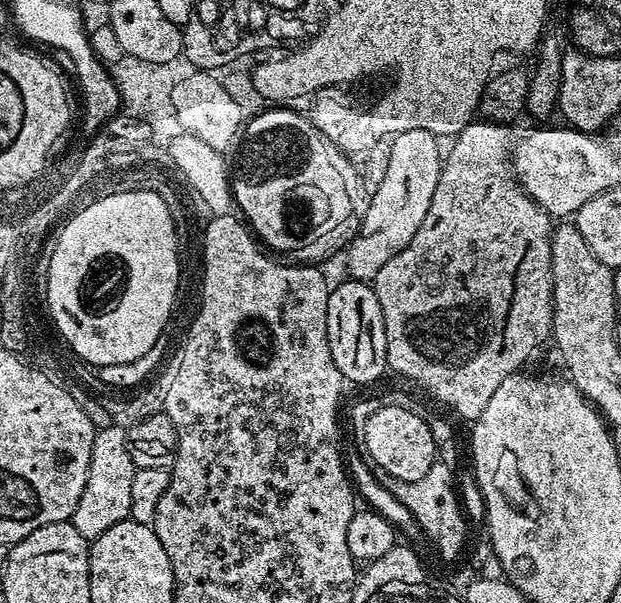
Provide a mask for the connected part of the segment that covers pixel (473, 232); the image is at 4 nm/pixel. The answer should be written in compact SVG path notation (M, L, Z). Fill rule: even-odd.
M471 121L453 140L454 143L444 155L442 172L436 185L436 193L432 193L432 205L428 205L428 213L424 221L420 221L420 229L416 229L416 237L376 273L372 286L380 301L380 309L384 313L384 329L386 330L386 366L391 372L403 375L414 383L419 383L430 395L435 395L442 403L447 403L462 419L473 421L484 413L484 405L496 393L500 381L504 377L519 374L522 367L530 359L530 354L551 338L554 329L554 256L550 254L552 242L552 216L538 207L532 197L518 185L512 177L512 138L505 126L500 123Z

